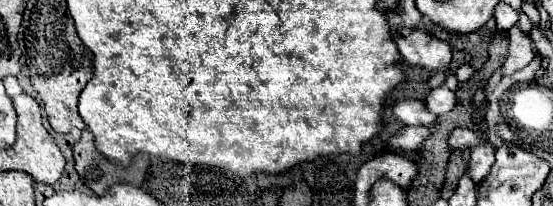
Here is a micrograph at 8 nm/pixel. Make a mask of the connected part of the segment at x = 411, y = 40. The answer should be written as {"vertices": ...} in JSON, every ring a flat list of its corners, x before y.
{"vertices":[[399,26,397,32,399,32,399,38,395,38,395,44,403,56,403,62,411,66,427,68,431,72,445,74,447,76,445,86,453,90,459,88,457,78,447,72,447,66,451,62,451,48,447,42,427,34,425,30,417,30,417,28]]}

